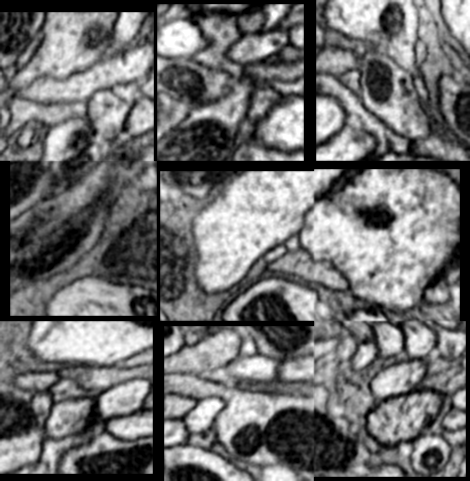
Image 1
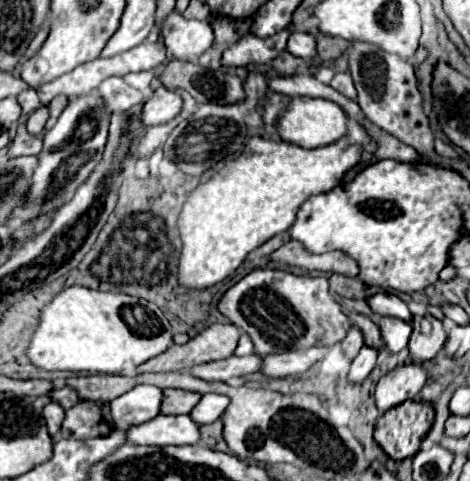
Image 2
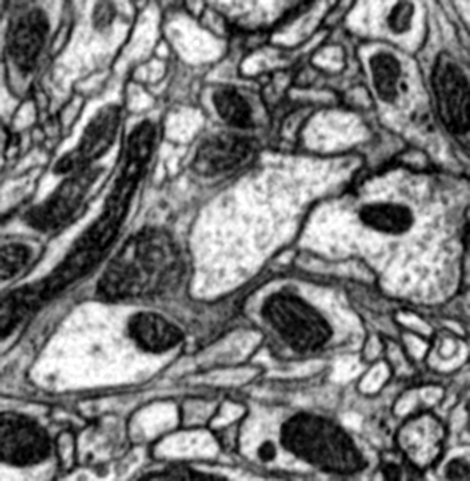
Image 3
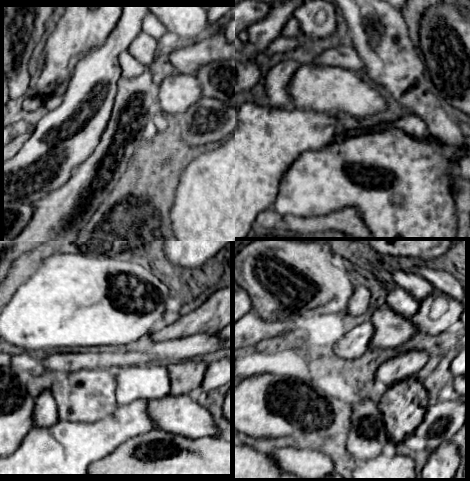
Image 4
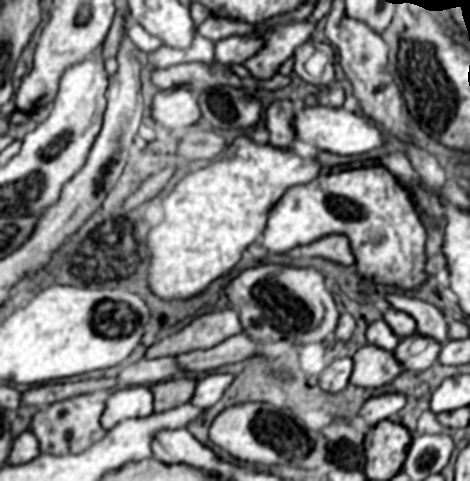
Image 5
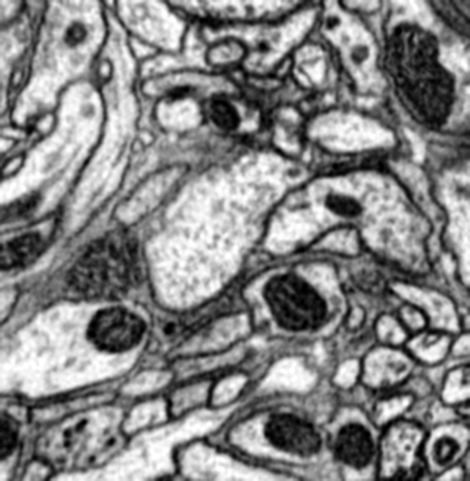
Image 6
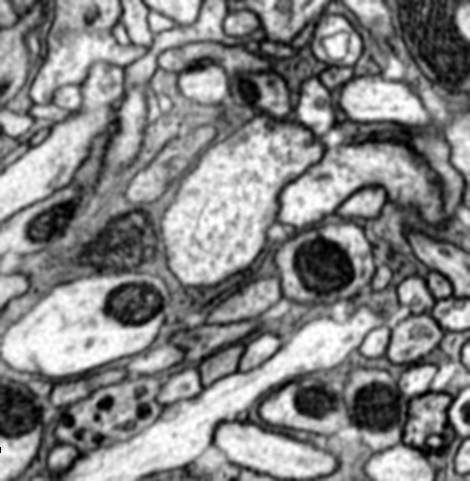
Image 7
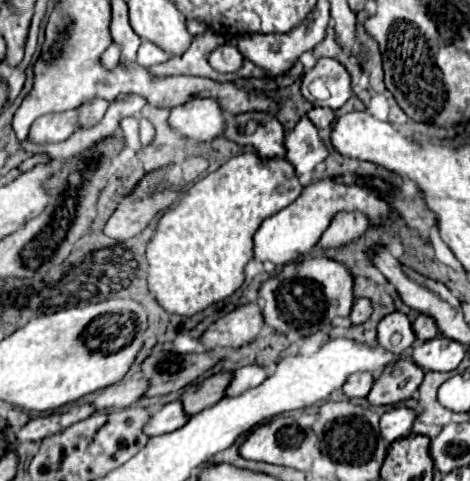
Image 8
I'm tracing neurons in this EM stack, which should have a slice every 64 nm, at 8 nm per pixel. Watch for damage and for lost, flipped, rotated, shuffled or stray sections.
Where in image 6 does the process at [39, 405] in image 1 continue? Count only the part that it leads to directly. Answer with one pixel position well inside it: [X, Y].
[38, 472]

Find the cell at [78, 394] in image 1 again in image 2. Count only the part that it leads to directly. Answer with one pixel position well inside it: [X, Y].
[67, 397]

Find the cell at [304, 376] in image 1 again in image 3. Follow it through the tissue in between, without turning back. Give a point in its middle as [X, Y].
[290, 371]

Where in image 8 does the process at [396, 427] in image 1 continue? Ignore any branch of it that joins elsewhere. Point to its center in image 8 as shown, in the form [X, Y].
[407, 459]

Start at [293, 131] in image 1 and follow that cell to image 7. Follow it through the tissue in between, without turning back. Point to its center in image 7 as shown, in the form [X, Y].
[370, 99]

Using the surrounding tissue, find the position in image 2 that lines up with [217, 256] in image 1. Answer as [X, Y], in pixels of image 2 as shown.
[208, 244]

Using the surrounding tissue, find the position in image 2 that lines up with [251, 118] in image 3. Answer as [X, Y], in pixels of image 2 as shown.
[237, 104]

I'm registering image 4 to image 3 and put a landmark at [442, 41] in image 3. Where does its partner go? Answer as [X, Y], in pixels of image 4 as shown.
[436, 7]

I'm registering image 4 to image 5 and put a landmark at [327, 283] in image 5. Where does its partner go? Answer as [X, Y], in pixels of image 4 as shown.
[341, 251]

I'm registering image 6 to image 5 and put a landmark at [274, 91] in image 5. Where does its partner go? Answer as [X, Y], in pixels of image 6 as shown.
[270, 94]

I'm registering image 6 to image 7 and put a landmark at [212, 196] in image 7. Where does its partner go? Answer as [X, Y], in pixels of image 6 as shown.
[191, 223]

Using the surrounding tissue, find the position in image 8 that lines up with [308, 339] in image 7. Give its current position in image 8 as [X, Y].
[284, 376]

